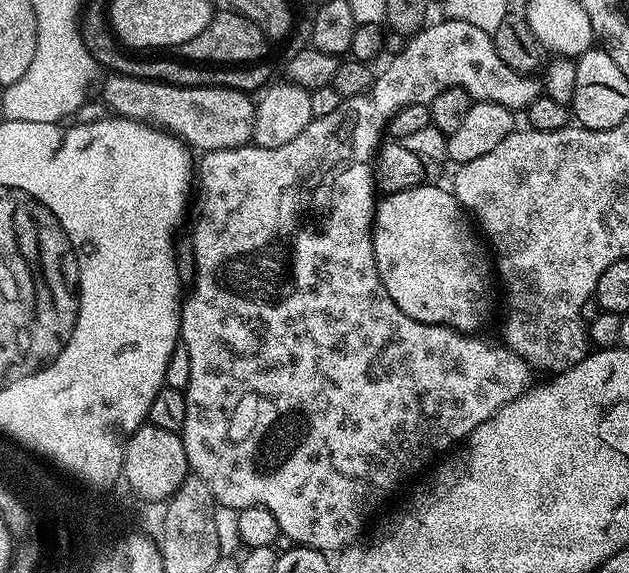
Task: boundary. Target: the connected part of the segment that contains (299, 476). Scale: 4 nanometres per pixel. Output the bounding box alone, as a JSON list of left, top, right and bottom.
[180,17,542,553]

